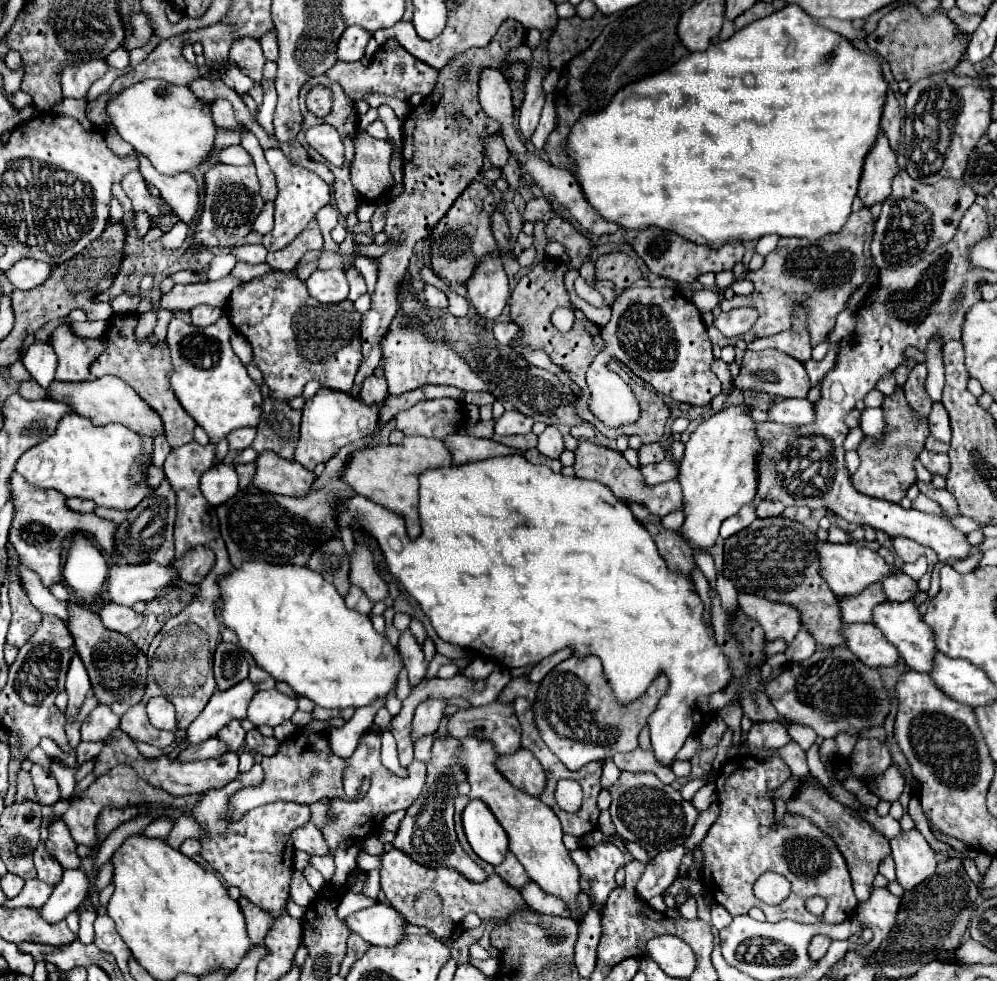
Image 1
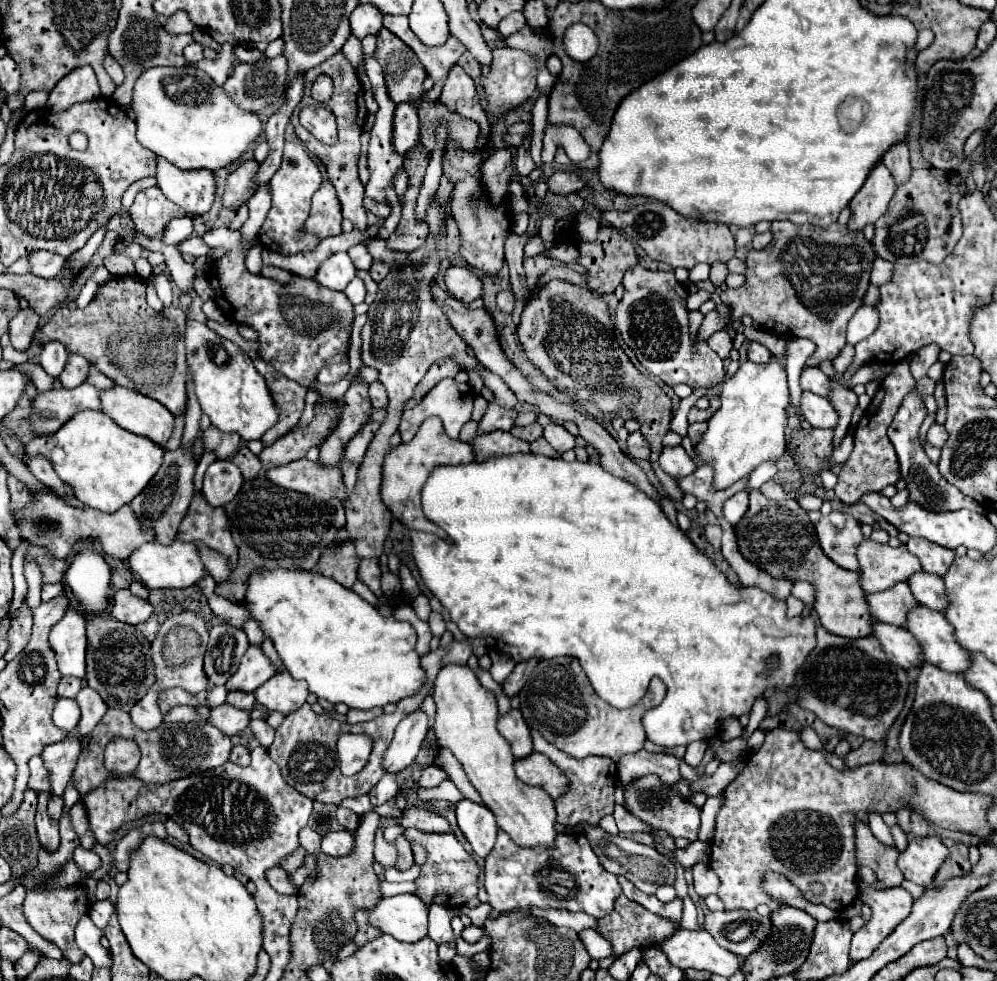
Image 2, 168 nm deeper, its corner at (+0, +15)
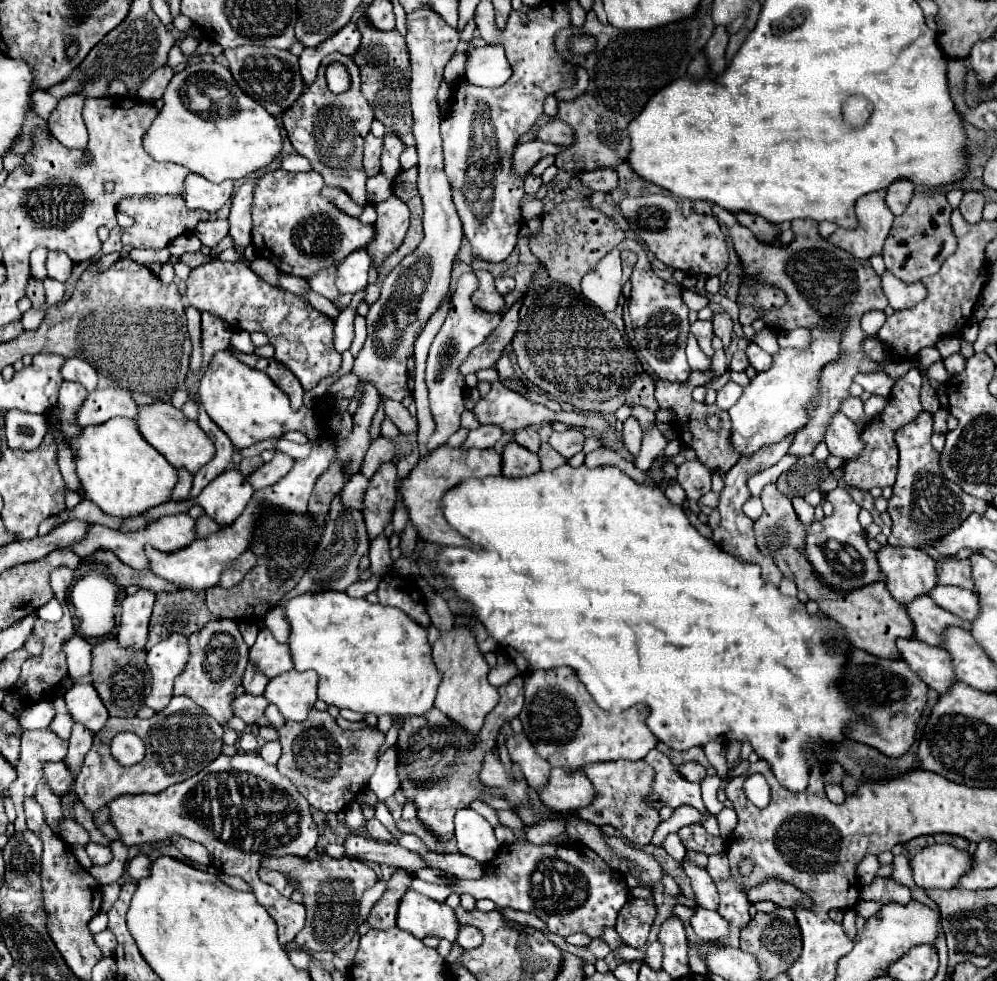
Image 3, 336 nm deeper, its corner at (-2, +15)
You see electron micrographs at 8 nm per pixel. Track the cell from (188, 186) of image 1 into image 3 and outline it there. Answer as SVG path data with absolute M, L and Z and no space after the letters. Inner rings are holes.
M190 173L184 181L182 199L188 209L204 209L208 213L216 213L232 195L232 181L210 183L200 175Z

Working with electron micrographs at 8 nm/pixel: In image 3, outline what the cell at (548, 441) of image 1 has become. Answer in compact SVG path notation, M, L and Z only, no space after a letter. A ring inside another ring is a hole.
M554 431L550 437L550 445L566 459L582 451L582 443L584 443L584 435L580 431L564 431L564 433Z

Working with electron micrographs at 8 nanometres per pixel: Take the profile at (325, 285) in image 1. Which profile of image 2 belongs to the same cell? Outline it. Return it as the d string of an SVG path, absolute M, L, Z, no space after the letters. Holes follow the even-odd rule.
M336 253L328 257L316 275L316 281L328 289L344 291L346 285L356 277L356 267L348 253Z

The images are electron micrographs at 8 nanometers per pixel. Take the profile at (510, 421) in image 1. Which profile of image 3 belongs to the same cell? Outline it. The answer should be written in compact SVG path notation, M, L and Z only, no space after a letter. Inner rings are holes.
M480 425L478 429L474 429L474 431L470 431L470 435L468 435L468 439L466 439L466 443L462 445L464 449L466 447L476 447L476 449L490 449L490 447L494 447L498 441L500 441L500 437L502 437L502 429L498 427L498 425Z

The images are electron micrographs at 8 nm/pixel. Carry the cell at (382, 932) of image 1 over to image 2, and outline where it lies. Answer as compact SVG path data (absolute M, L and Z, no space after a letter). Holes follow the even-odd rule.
M416 895L382 897L370 913L370 923L398 941L414 943L428 933L428 905Z

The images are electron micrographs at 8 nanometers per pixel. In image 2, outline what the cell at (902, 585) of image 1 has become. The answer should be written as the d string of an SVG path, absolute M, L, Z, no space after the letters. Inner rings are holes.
M914 573L908 579L908 585L912 589L912 595L928 609L932 611L940 611L948 607L948 597L944 593L944 581L942 577L934 577L930 573Z

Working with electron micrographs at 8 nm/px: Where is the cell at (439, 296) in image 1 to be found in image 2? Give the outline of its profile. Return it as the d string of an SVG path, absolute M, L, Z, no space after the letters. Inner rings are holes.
M450 267L444 275L444 281L448 291L464 303L472 303L478 297L482 297L482 287L480 287L482 279L468 267Z

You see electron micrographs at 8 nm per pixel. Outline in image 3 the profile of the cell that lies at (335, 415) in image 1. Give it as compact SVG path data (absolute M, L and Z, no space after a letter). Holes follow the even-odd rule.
M276 451L274 459L270 463L264 463L262 467L258 467L248 477L248 481L256 491L260 491L260 489L266 489L266 487L274 485L276 481L280 481L292 467L294 467L294 459L282 451Z

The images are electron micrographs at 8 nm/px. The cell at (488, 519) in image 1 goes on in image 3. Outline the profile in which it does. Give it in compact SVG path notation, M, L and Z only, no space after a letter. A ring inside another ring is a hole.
M564 463L554 471L538 471L530 477L484 477L458 483L442 495L444 519L452 529L470 539L478 549L456 549L440 547L436 553L436 569L444 577L450 589L454 589L456 599L472 607L474 617L486 627L488 635L498 641L502 651L510 655L516 669L528 675L536 669L572 667L580 681L586 685L594 701L610 711L621 713L637 703L650 707L648 727L658 741L666 743L670 749L686 751L690 747L704 747L706 743L726 737L736 741L750 741L760 759L766 759L778 777L778 781L792 791L802 791L808 785L808 757L804 747L812 749L812 743L838 743L844 739L844 727L856 719L846 699L838 691L838 679L842 675L842 665L846 663L846 653L850 641L842 633L842 627L822 613L808 615L804 603L796 597L786 597L776 585L766 585L760 577L758 565L746 565L736 557L724 553L718 545L702 537L684 515L684 509L672 505L660 487L648 487L636 483L624 471L612 465L602 467L570 467Z

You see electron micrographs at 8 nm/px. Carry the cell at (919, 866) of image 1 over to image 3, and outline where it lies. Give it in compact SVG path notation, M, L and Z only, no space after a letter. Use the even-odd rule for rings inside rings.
M928 845L920 849L912 859L914 883L924 889L952 889L962 873L970 869L972 857L954 849L952 845Z

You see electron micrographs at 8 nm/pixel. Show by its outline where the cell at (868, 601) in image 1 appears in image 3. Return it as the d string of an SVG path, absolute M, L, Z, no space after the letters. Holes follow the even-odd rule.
M928 595L912 599L904 605L904 609L912 619L914 637L930 645L940 645L938 633L942 633L942 625L962 625L964 629L970 629L970 621L952 617L952 613L940 609Z

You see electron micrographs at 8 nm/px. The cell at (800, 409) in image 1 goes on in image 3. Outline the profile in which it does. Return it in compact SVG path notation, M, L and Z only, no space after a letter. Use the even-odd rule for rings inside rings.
M834 413L830 419L830 425L826 427L824 441L832 455L838 455L842 459L852 459L862 451L860 435L856 433L854 423L844 413Z

